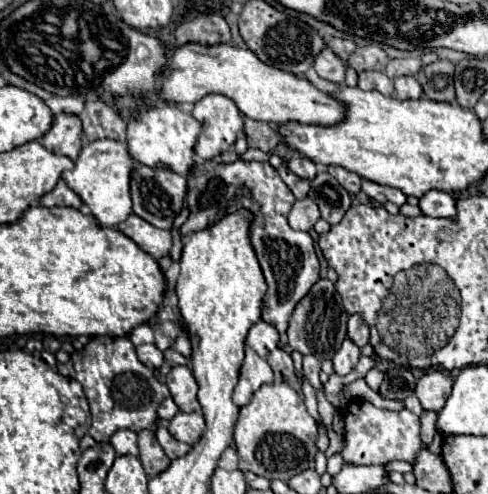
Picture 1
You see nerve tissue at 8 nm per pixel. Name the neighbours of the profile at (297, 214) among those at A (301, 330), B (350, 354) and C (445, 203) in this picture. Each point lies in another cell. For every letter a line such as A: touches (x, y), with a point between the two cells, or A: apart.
A: apart
B: apart
C: apart

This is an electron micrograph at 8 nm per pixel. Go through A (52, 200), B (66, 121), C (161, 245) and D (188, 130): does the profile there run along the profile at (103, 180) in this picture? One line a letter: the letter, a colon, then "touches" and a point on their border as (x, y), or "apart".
A: touches (74, 191)
B: touches (80, 150)
C: touches (123, 220)
D: touches (129, 152)

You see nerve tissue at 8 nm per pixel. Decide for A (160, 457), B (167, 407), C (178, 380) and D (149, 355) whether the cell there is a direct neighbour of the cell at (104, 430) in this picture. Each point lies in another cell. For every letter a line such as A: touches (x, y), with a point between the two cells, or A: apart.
A: touches (144, 428)
B: touches (159, 406)
C: touches (168, 388)
D: touches (143, 362)

